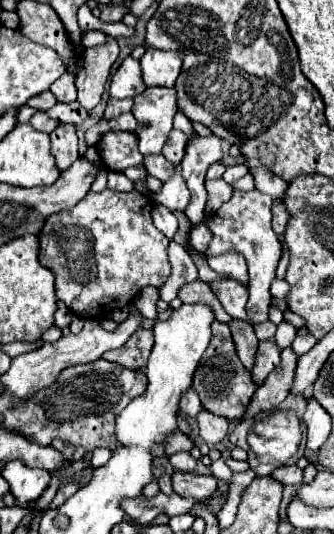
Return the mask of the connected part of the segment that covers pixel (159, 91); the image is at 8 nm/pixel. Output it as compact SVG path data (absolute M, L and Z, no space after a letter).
M149 86L137 98L133 98L131 114L137 120L135 134L139 138L139 152L161 154L161 146L169 130L173 128L173 116L177 112L175 88Z

